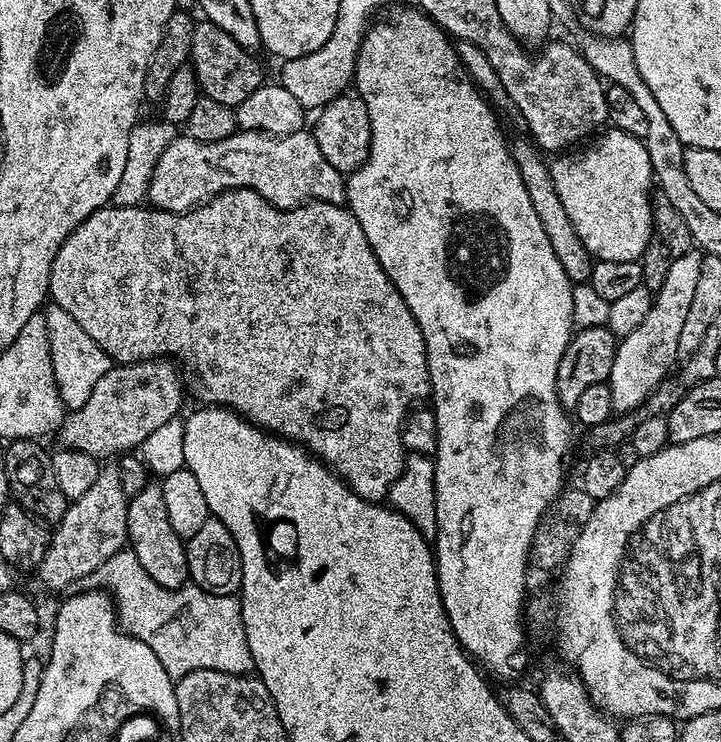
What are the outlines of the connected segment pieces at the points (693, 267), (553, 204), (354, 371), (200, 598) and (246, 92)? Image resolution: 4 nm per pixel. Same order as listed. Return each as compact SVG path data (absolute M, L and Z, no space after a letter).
M694 248L676 256L666 272L662 286L653 295L652 308L645 321L617 343L614 366L606 382L610 386L611 404L615 413L630 414L636 411L653 389L671 373L669 370L679 357L678 339L686 322L687 311L694 300L702 260L703 255Z
M513 139L510 147L514 162L518 166L518 174L522 174L522 183L526 185L526 194L530 194L530 202L538 214L538 219L542 221L542 230L546 230L546 238L550 238L550 247L554 250L558 263L561 264L562 270L566 270L566 278L570 278L573 284L586 284L592 273L594 257L588 253L586 246L582 246L582 238L578 238L578 230L574 230L574 222L570 222L570 218L562 206L562 198L558 198L558 190L554 190L554 178L552 177L552 170L545 153L537 148L531 139L523 139Z
M252 188L220 192L214 199L188 212L164 212L151 206L105 206L79 224L64 239L58 254L54 254L48 294L51 303L62 306L62 310L66 310L66 314L70 314L70 318L74 318L74 322L78 322L78 326L82 326L116 364L137 364L140 360L161 358L179 362L192 371L189 376L187 373L186 380L191 395L193 392L201 405L230 408L239 412L249 424L300 445L316 459L323 460L354 490L354 494L364 500L383 501L398 474L402 474L406 459L402 442L404 419L413 408L427 401L432 391L426 342L414 314L410 314L410 306L406 306L402 294L398 294L394 282L390 282L370 242L366 242L358 218L354 218L347 207L313 200L296 208L275 208Z
M131 550L114 554L86 581L92 590L107 590L122 606L127 619L123 631L139 638L158 654L158 662L174 678L194 670L222 670L242 676L253 671L250 646L242 626L240 602L236 596L219 596L202 590L191 582L183 588L163 588L142 570L142 562Z
M201 19L194 26L194 46L190 63L194 74L198 78L198 86L203 95L210 97L215 102L220 102L230 109L235 109L237 104L246 102L254 90L265 83L266 76L260 69L260 64L255 60L249 49L238 46L226 30L214 26L209 20Z

